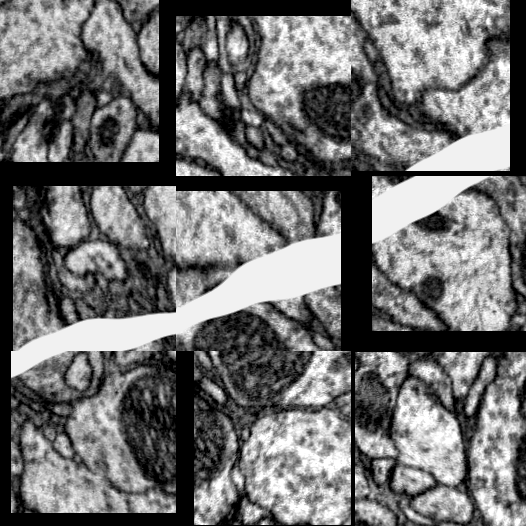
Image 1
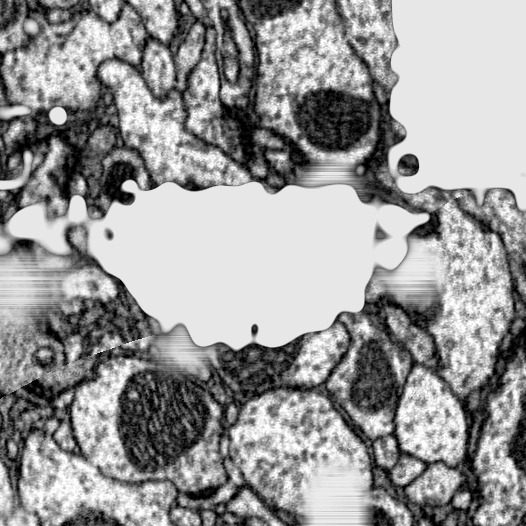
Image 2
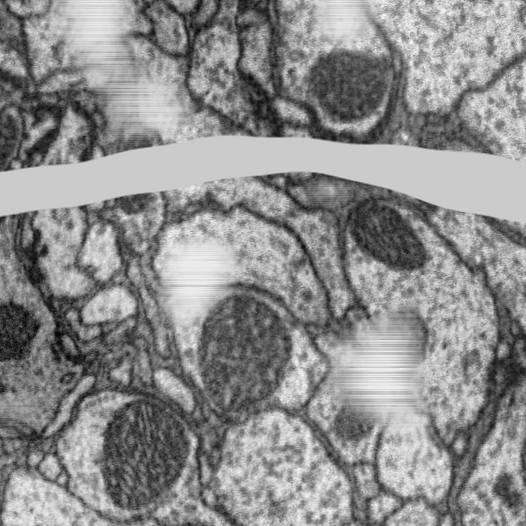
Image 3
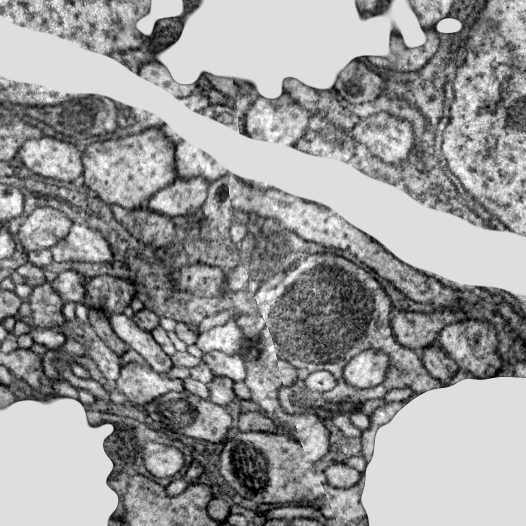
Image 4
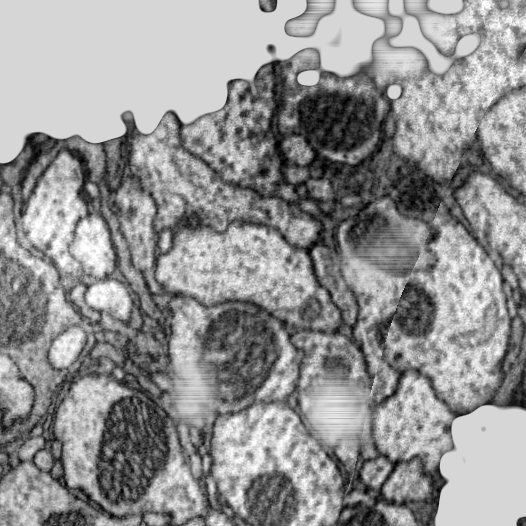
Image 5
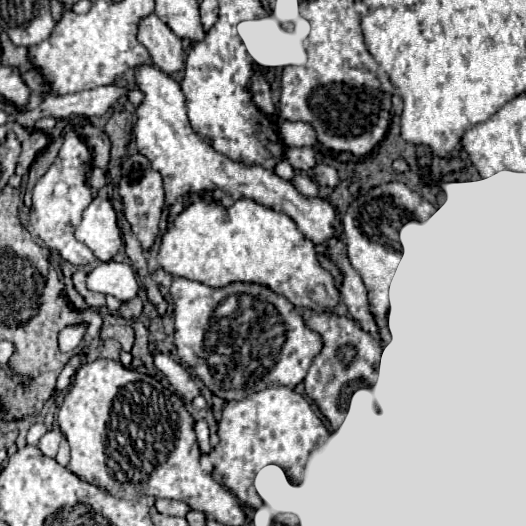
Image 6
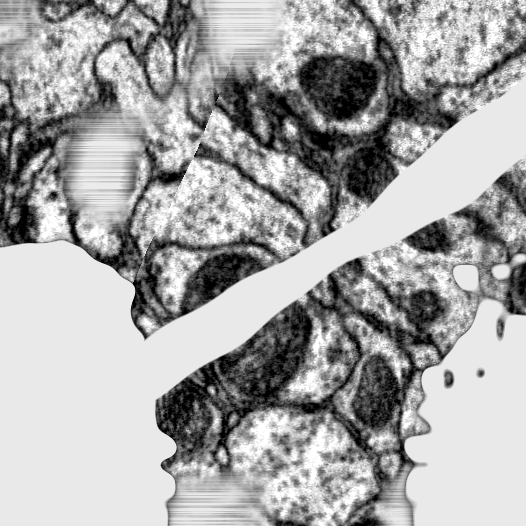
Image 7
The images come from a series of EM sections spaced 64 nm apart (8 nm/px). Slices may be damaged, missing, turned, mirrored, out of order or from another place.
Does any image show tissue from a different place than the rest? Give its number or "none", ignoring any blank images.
4

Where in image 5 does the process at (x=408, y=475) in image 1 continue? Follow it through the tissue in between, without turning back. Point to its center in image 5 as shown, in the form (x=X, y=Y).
(x=374, y=474)

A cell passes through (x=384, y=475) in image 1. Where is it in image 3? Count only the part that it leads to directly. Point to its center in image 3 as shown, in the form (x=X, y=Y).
(x=366, y=483)

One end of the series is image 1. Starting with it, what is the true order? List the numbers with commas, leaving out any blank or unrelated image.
1, 7, 2, 3, 6, 5

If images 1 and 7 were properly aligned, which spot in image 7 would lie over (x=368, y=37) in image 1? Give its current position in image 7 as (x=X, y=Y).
(x=382, y=31)

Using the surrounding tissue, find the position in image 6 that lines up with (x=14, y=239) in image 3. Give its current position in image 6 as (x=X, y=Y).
(x=15, y=211)

